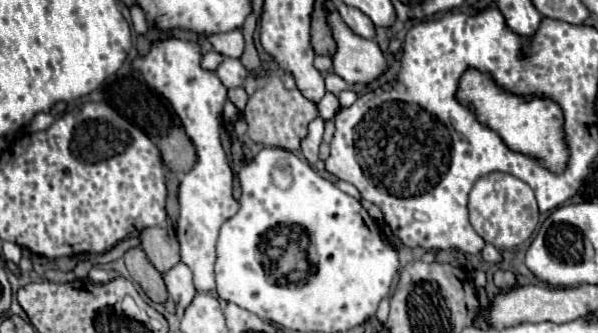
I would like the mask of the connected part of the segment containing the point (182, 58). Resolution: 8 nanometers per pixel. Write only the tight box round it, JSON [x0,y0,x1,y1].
[131,37,239,291]

